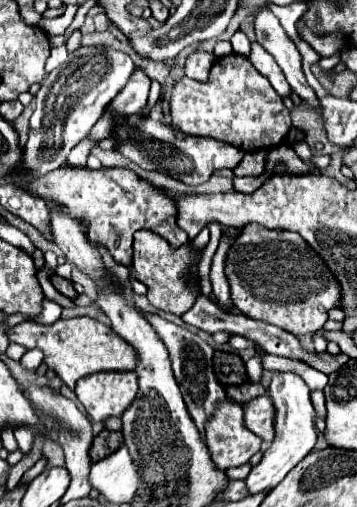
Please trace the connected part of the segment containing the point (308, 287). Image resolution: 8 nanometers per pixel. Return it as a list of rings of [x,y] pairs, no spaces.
[[[245,225],[227,253],[225,273],[231,301],[247,317],[277,325],[293,335],[313,335],[327,321],[327,311],[339,307],[337,281],[321,257],[291,231]]]

